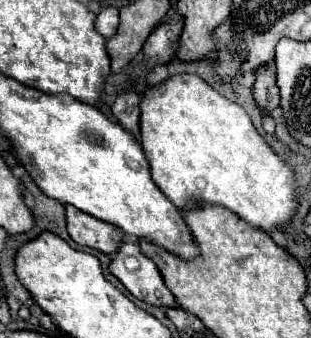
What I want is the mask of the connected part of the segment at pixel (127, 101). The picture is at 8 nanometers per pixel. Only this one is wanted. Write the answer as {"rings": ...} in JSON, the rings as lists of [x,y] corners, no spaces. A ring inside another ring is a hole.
{"rings":[[[139,86],[117,96],[117,100],[111,106],[111,112],[119,120],[119,124],[139,140],[139,114],[141,114],[141,110],[139,110]]]}

